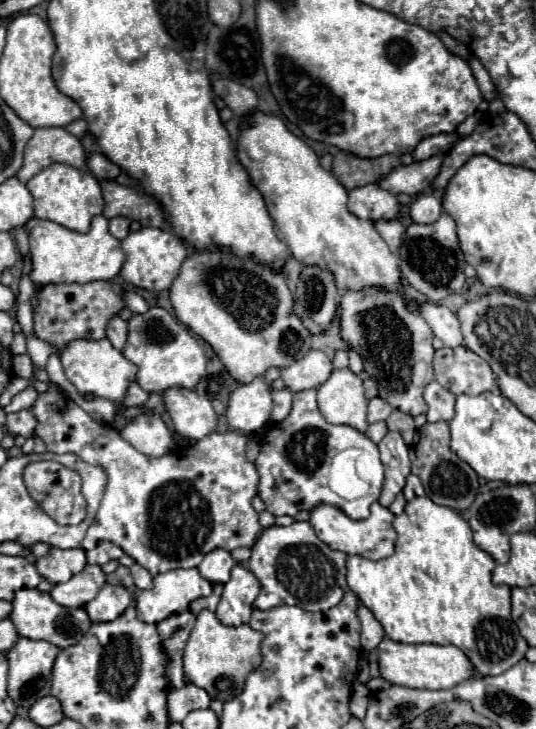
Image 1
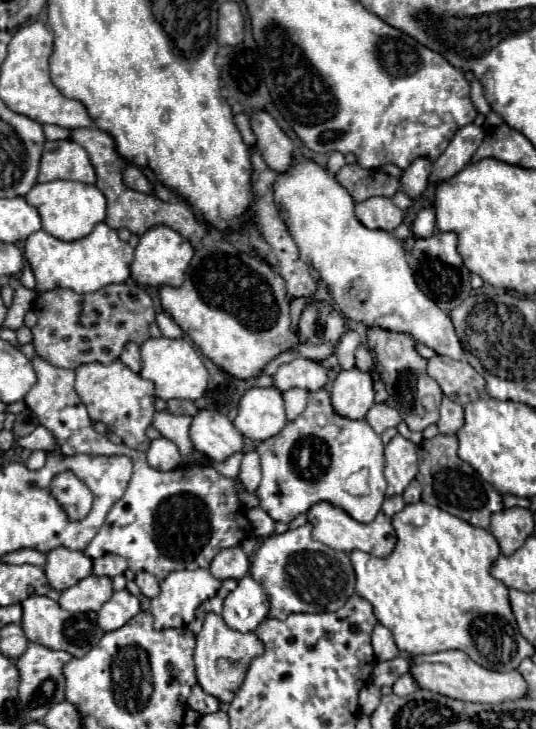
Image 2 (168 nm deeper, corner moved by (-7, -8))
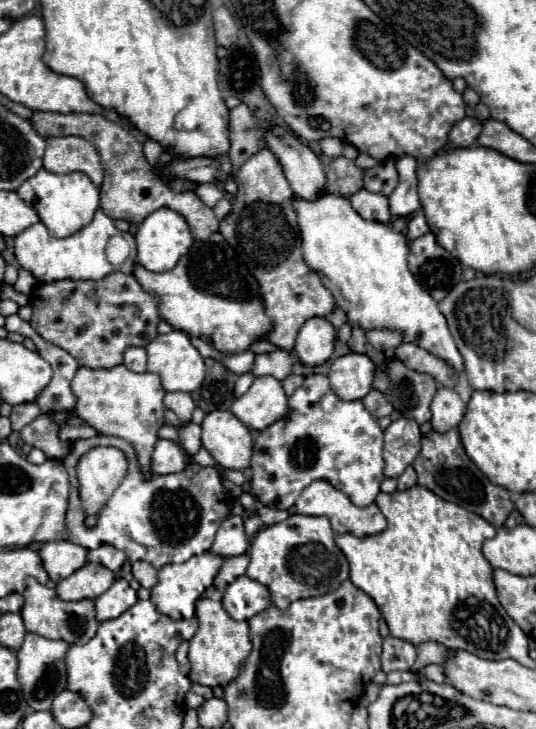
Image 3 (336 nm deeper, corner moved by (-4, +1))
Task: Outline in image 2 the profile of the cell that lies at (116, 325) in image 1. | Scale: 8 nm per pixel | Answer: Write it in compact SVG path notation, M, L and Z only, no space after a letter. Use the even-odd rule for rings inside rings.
M126 344L120 360L122 360L132 372L140 372L140 346L138 346L138 344Z

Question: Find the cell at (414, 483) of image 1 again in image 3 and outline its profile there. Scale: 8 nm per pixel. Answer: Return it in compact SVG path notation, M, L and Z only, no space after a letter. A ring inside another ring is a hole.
M407 467L403 471L403 475L399 477L399 491L407 491L407 489L411 489L415 485L417 485L417 473L415 473L413 467Z

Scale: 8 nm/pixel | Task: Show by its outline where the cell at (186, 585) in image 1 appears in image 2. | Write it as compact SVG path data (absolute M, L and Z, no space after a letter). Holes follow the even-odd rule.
M198 568L198 570L178 570L168 574L162 584L160 584L160 594L156 598L152 598L150 604L150 614L154 616L154 628L162 630L162 628L180 628L186 626L194 620L194 612L196 608L212 598L220 588L220 580L214 578L210 574L208 568Z

